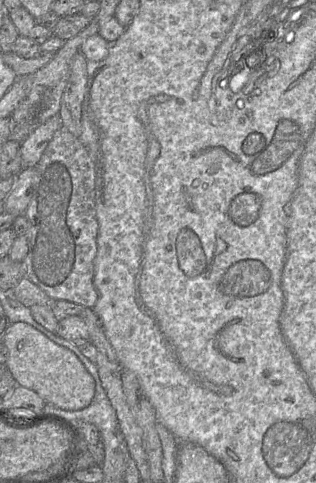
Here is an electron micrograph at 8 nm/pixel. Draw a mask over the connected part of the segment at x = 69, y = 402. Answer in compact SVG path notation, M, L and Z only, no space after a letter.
M14 322L7 328L2 342L7 348L6 366L16 384L35 391L45 403L67 411L82 410L90 405L95 395L95 380L83 363L69 349L60 346L26 322Z

